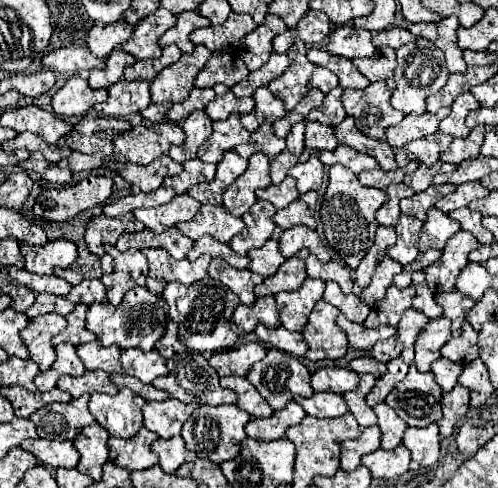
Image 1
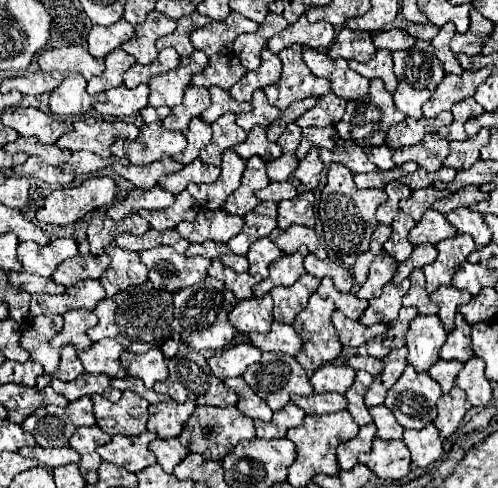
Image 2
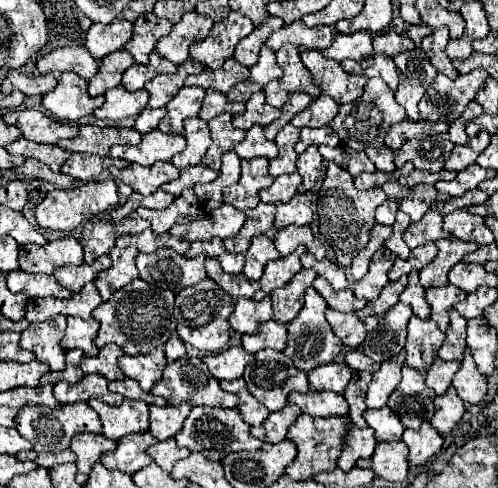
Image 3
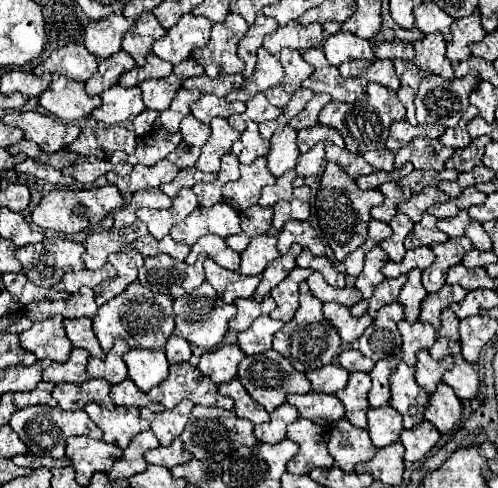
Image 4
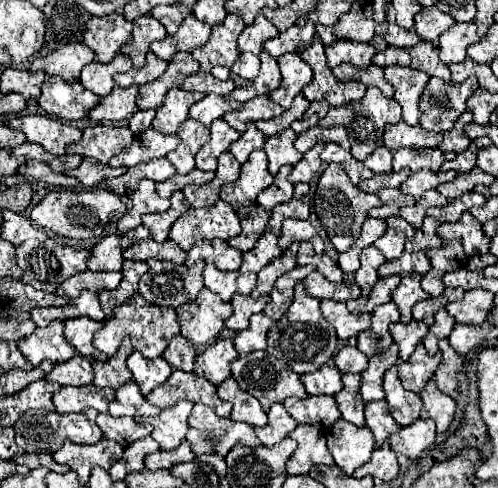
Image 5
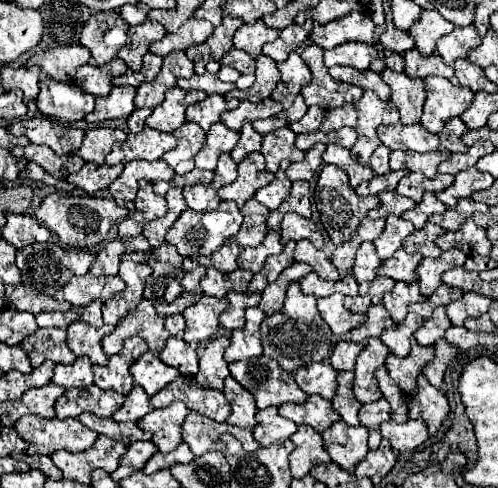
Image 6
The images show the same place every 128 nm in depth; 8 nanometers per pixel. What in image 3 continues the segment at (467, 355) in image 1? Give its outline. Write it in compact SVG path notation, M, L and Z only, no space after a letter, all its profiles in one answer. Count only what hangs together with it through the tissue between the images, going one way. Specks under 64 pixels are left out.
M454 308L450 310L450 328L446 332L446 340L438 352L442 360L462 360L466 350L466 318L462 318Z

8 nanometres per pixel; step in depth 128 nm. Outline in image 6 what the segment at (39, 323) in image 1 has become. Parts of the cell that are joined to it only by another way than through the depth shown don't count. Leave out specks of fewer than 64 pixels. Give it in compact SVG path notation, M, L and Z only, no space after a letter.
M38 328L38 332L24 338L20 346L28 354L30 364L34 368L40 366L44 360L62 364L72 364L76 360L76 354L66 346L66 330L62 328L50 328L50 330Z

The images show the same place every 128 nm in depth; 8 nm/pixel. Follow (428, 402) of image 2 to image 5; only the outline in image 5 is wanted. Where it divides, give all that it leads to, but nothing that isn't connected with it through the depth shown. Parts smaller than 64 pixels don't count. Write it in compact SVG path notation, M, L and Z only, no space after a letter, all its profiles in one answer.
M396 366L386 370L384 374L384 392L386 392L390 414L400 426L408 426L420 418L420 412L422 412L420 394L404 390L404 386L400 384Z

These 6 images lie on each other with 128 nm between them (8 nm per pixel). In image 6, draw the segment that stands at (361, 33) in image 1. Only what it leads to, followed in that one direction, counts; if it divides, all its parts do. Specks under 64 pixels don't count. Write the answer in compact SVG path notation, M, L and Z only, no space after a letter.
M346 42L332 50L324 50L324 64L332 66L352 66L356 70L364 70L372 60L378 58L378 50L372 44Z

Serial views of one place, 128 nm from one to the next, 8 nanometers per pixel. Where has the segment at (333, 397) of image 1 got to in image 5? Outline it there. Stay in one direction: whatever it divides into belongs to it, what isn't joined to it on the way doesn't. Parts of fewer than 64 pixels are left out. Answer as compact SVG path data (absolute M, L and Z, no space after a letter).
M294 396L284 400L284 408L298 424L312 424L326 430L340 418L340 410L332 396L306 396L306 400L296 400Z

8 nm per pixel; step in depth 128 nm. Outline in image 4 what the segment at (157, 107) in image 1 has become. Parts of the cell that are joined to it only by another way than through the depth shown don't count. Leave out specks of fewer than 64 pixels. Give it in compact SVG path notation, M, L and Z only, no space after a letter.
M144 110L142 114L138 114L138 116L134 118L134 122L132 122L136 136L148 134L148 132L152 130L152 124L154 124L154 120L156 120L158 114L160 114L160 112L156 112L156 110Z

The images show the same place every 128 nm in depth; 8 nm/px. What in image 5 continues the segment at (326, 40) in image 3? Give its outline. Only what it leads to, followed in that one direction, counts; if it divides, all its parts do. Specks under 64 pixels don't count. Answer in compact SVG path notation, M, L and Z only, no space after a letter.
M306 22L306 26L294 24L292 28L280 32L276 38L270 38L264 42L264 50L270 52L274 58L282 56L284 52L298 52L300 48L306 48L314 42L316 30L312 22Z

